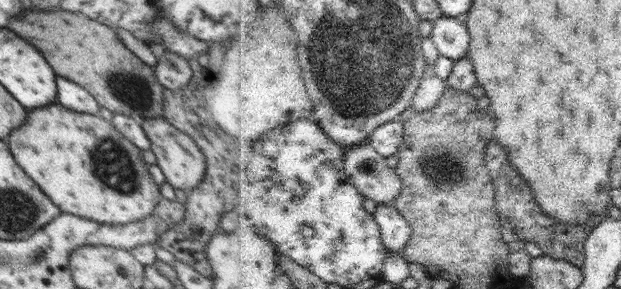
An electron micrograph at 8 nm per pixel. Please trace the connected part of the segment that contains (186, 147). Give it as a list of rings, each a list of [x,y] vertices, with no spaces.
[[[146,118],[140,120],[140,125],[151,142],[151,150],[156,156],[157,165],[165,175],[165,181],[172,187],[189,192],[213,170],[206,163],[206,158],[196,143],[188,135],[169,124],[167,119]]]

